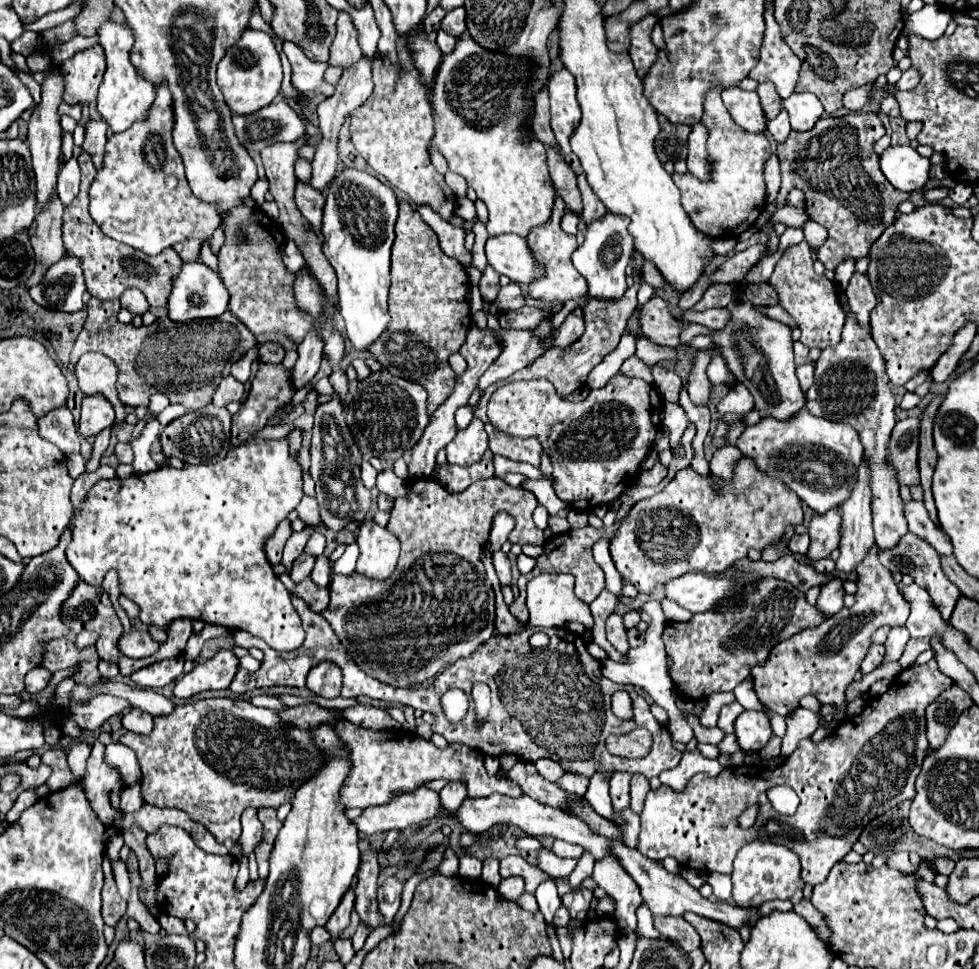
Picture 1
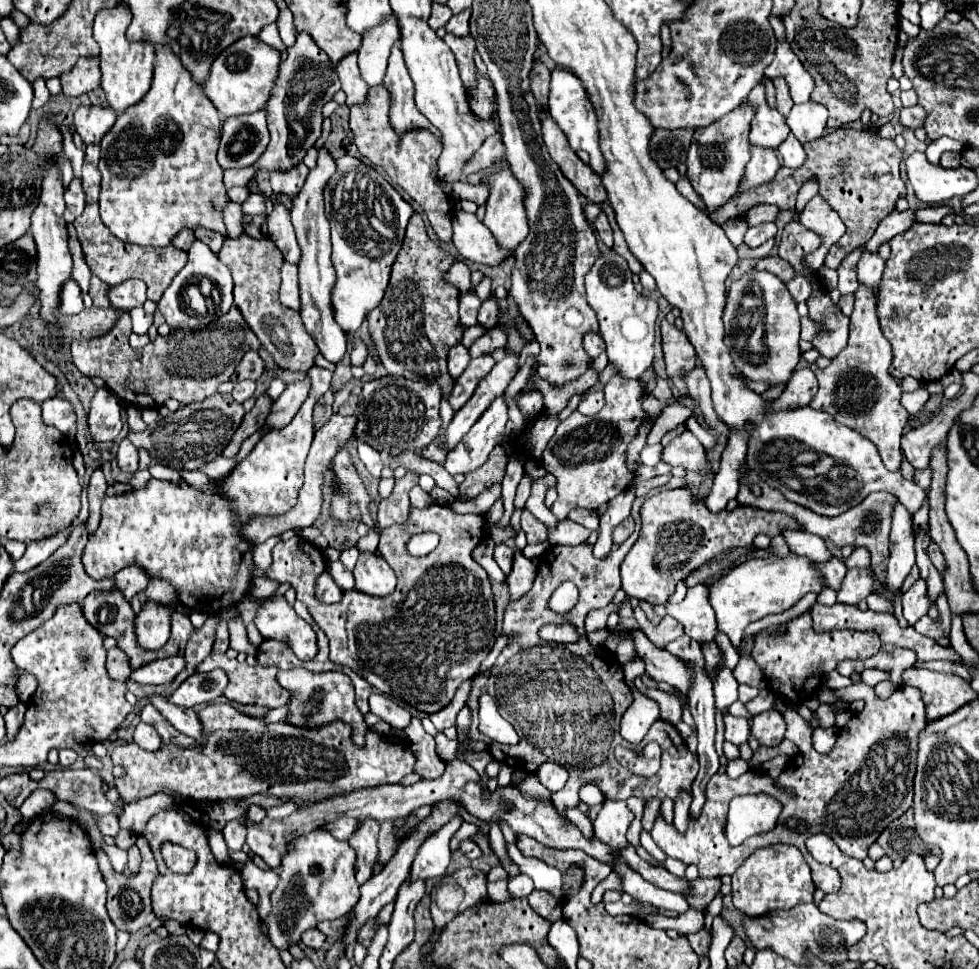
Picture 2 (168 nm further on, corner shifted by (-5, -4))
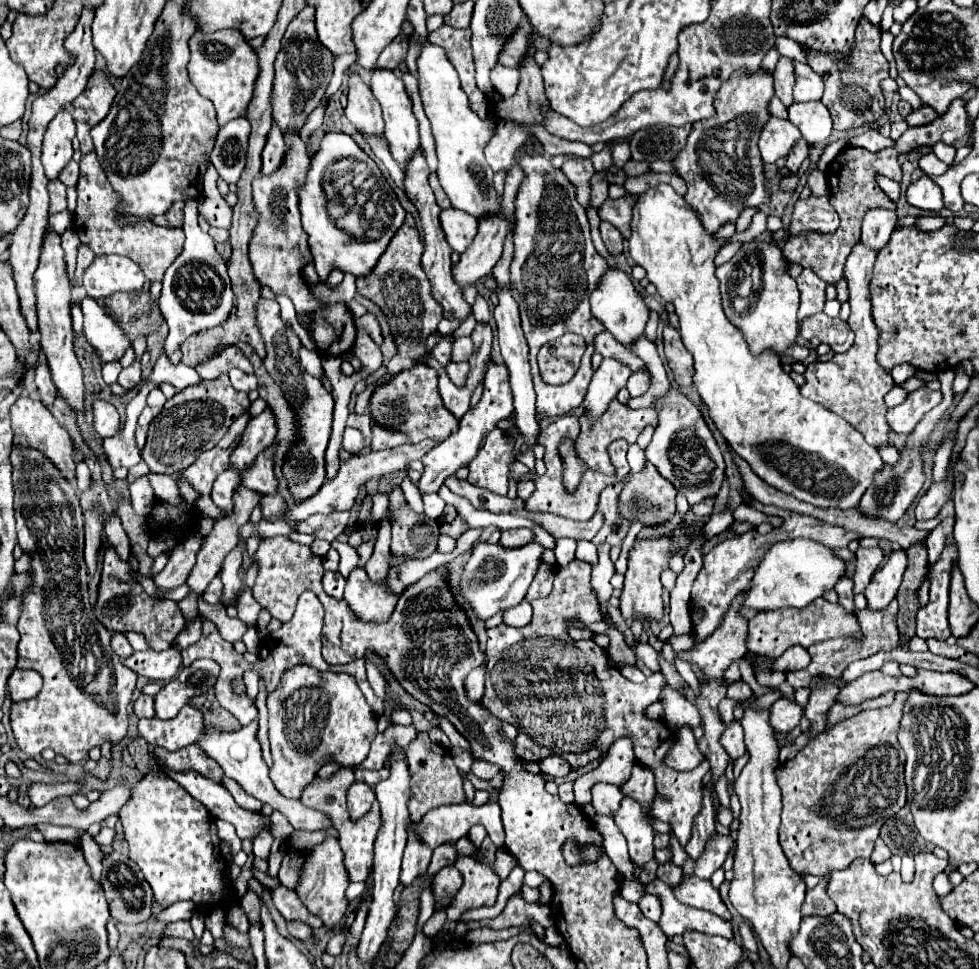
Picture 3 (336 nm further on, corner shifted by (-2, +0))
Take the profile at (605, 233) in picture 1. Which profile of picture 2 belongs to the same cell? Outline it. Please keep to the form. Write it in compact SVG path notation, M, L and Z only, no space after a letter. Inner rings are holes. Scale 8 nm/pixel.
M616 252L602 254L586 274L588 304L598 316L600 336L606 342L608 362L628 380L638 380L654 360L654 326L658 318L658 302L636 292L632 272Z

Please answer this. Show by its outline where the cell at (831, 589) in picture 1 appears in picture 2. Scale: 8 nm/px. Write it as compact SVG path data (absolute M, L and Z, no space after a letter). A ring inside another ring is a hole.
M852 568L848 570L842 588L838 590L838 602L858 604L870 592L874 592L874 572L872 568Z

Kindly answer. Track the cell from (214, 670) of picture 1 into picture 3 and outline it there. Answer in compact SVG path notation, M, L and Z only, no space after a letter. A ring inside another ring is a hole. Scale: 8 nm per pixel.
M197 660L187 666L161 688L155 696L155 712L161 720L171 720L179 714L183 706L189 704L193 696L207 694L219 678L219 664L215 660Z

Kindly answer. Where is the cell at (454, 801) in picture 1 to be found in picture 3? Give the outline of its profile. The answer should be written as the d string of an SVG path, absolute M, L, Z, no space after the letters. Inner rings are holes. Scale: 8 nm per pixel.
M497 848L495 850L495 864L493 864L493 870L501 876L501 878L507 878L507 874L515 868L515 858L511 854L507 854L503 848Z

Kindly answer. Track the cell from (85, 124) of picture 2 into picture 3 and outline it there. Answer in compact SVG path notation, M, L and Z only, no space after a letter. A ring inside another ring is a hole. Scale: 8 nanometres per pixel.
M97 72L87 82L85 92L65 106L65 110L73 116L77 124L77 138L81 142L83 154L93 150L93 140L89 136L89 130L109 114L113 98L115 98L115 88L111 86L109 78L103 72Z

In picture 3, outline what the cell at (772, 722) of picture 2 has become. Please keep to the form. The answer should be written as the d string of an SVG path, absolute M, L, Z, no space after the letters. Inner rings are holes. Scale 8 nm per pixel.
M779 698L769 708L769 724L781 736L787 734L787 732L791 732L799 724L801 716L803 716L803 710L799 708L799 704L783 700L783 698Z

